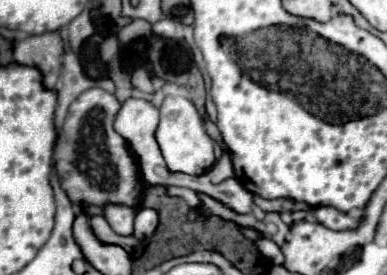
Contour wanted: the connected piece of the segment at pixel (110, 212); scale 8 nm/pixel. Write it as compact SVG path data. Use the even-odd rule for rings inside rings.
M106 204L104 206L104 216L108 220L108 224L114 228L114 232L128 236L132 234L132 224L134 224L134 216L136 210L132 206L124 206L124 204Z

